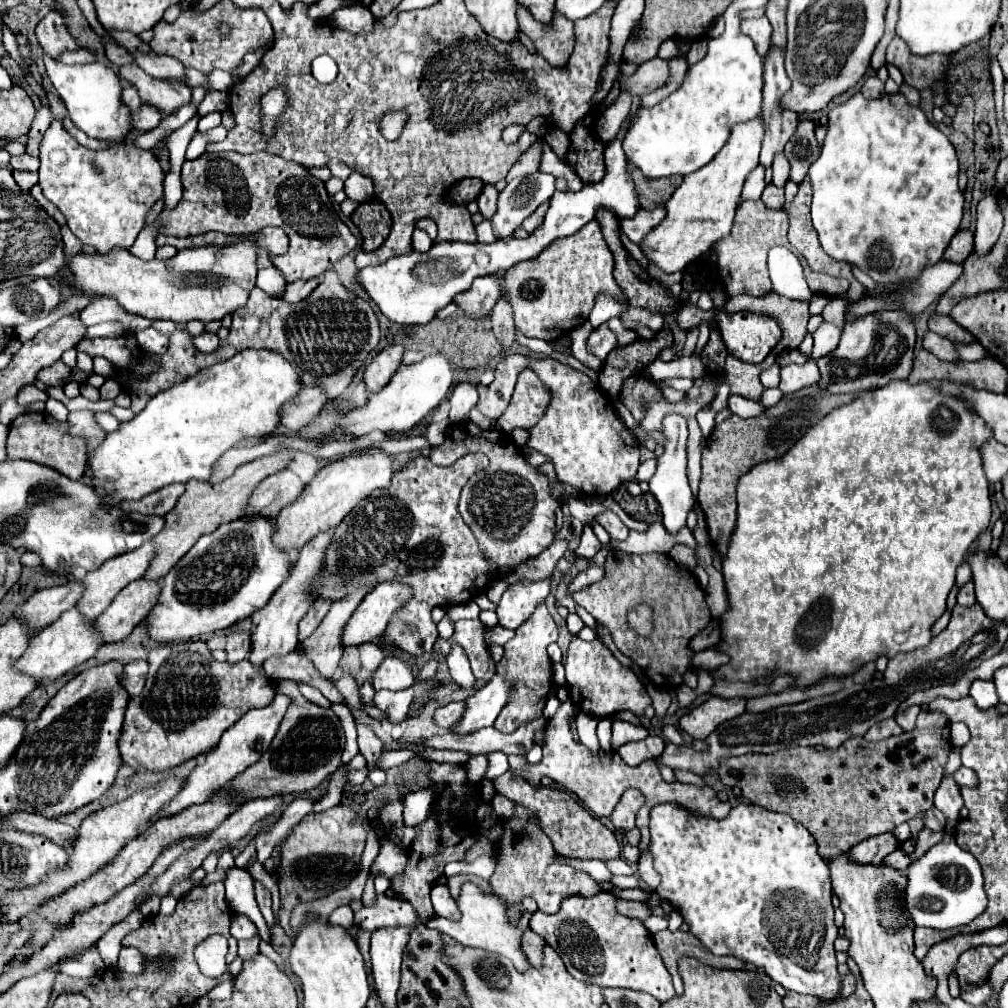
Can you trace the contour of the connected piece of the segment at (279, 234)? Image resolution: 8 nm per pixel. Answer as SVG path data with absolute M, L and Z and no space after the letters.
M266 227L256 236L260 236L260 259L257 259L258 269L272 266L270 256L281 255L288 250L289 238L280 227Z

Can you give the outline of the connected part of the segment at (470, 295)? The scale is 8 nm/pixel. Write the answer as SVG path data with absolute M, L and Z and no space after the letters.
M482 276L472 282L472 288L468 292L454 296L452 302L462 310L466 318L482 320L482 318L490 318L492 308L496 306L498 298L500 298L498 278Z

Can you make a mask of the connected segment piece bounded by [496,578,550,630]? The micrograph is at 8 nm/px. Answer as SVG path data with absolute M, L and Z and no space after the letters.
M550 578L542 580L542 582L514 584L508 588L510 590L506 590L502 594L500 602L496 604L496 614L498 614L498 622L504 628L516 630L518 626L522 626L532 616L534 606L548 596Z

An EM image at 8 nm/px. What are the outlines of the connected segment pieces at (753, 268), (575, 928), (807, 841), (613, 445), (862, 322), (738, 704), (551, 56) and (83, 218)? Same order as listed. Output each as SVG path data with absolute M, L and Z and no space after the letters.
M748 200L740 204L740 208L736 210L732 232L714 244L714 250L718 254L720 278L724 282L728 296L738 296L738 294L764 296L766 292L772 290L766 256L772 246L792 248L786 238L786 232L788 232L788 214L784 208L772 210L764 206L762 200Z
M598 892L590 898L574 894L560 904L556 914L544 914L536 910L530 918L530 928L558 952L566 964L566 970L576 980L596 984L600 988L610 986L648 992L660 1002L674 998L672 978L654 942L650 942L650 932L640 920L618 914L614 910L616 900L618 898L608 892Z
M662 802L662 804L656 804L650 810L650 834L652 834L650 854L654 858L654 870L660 874L660 886L656 888L656 892L660 894L660 898L668 900L682 914L690 932L712 954L716 954L716 956L736 956L736 958L740 958L748 964L764 968L766 974L774 982L778 982L786 990L792 990L792 992L798 992L798 994L810 994L810 996L818 996L820 999L835 999L840 996L842 978L836 970L836 954L834 954L834 940L838 938L838 928L834 924L830 870L828 870L828 864L820 858L812 834L802 824L792 820L788 814L776 814L776 812L764 810L756 804L738 804L730 810L730 814L726 818L716 820L716 818L704 816L696 810L688 810L684 806L678 806L674 802Z
M518 354L506 356L496 366L496 380L490 386L478 386L480 400L476 406L480 412L496 420L506 410L516 378L524 368L532 368L554 394L544 418L532 428L528 446L552 458L558 480L572 484L580 492L586 486L586 494L592 498L608 496L622 482L632 480L640 466L640 446L634 434L616 416L600 386L584 372L574 370L568 364L560 364L552 358L536 360Z
M906 310L894 312L874 312L854 320L846 320L844 332L834 354L820 358L816 364L820 368L820 388L844 394L862 392L886 386L892 380L906 380L912 372L912 352L916 342L914 320Z
M718 696L708 698L700 706L694 706L680 716L680 730L690 734L694 740L706 740L722 722L740 716L746 708L746 698L724 700Z
M518 8L518 24L520 30L534 42L540 56L546 58L548 64L564 68L572 50L574 50L574 24L562 14L554 16L552 26L542 26L530 18L530 12Z
M54 120L40 144L40 186L44 196L66 216L68 228L100 254L114 246L130 248L148 210L162 198L164 172L152 150L116 144L102 150L80 146Z

